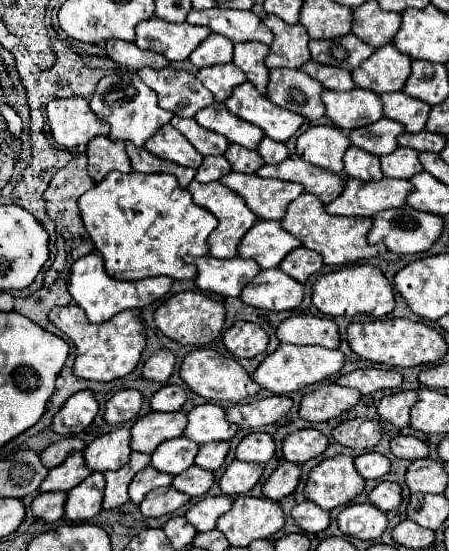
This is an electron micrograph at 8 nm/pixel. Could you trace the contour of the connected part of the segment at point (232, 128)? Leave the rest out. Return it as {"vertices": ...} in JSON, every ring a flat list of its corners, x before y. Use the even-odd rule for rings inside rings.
{"vertices":[[213,103,213,105,197,111,195,121,205,129,225,135,229,139,229,143,237,143,247,149,257,149,259,141,265,137,257,125,235,117,233,113,229,113,225,109,223,103]]}

